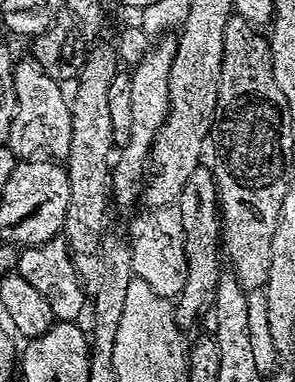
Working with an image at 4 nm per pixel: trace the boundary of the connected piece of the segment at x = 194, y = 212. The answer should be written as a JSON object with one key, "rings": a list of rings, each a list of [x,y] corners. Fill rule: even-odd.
{"rings":[[[201,166],[189,174],[189,182],[185,182],[185,190],[178,198],[181,210],[181,230],[185,230],[185,258],[187,273],[185,286],[174,301],[175,317],[180,329],[187,330],[194,320],[203,316],[203,311],[210,309],[215,303],[215,287],[219,285],[221,271],[221,209],[219,206],[219,187],[215,181],[215,173],[210,167]]]}

